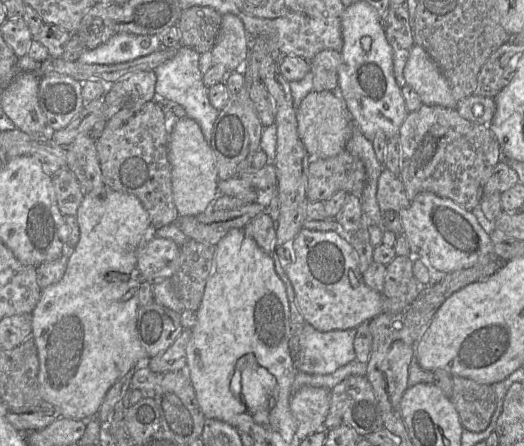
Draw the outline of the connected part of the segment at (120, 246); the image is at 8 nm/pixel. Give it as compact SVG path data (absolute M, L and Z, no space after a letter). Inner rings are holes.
M107 186L105 188L104 195L84 195L83 200L78 207L76 217L80 228L79 241L73 249L69 249L69 258L62 279L41 291L40 299L35 309L32 311L32 336L35 340L38 351L38 384L43 400L54 405L58 409L58 411L61 413L60 418L89 420L97 416L108 390L119 378L125 375L133 367L135 367L136 370L143 366L148 367L150 357L140 343L137 329L139 309L138 291L140 284L143 282L143 280L145 280L138 268L137 257L139 249L144 245L146 238L153 230L151 228L150 216L141 201L136 196L114 191ZM114 272L127 275L127 279L109 281L106 278L107 275Z

